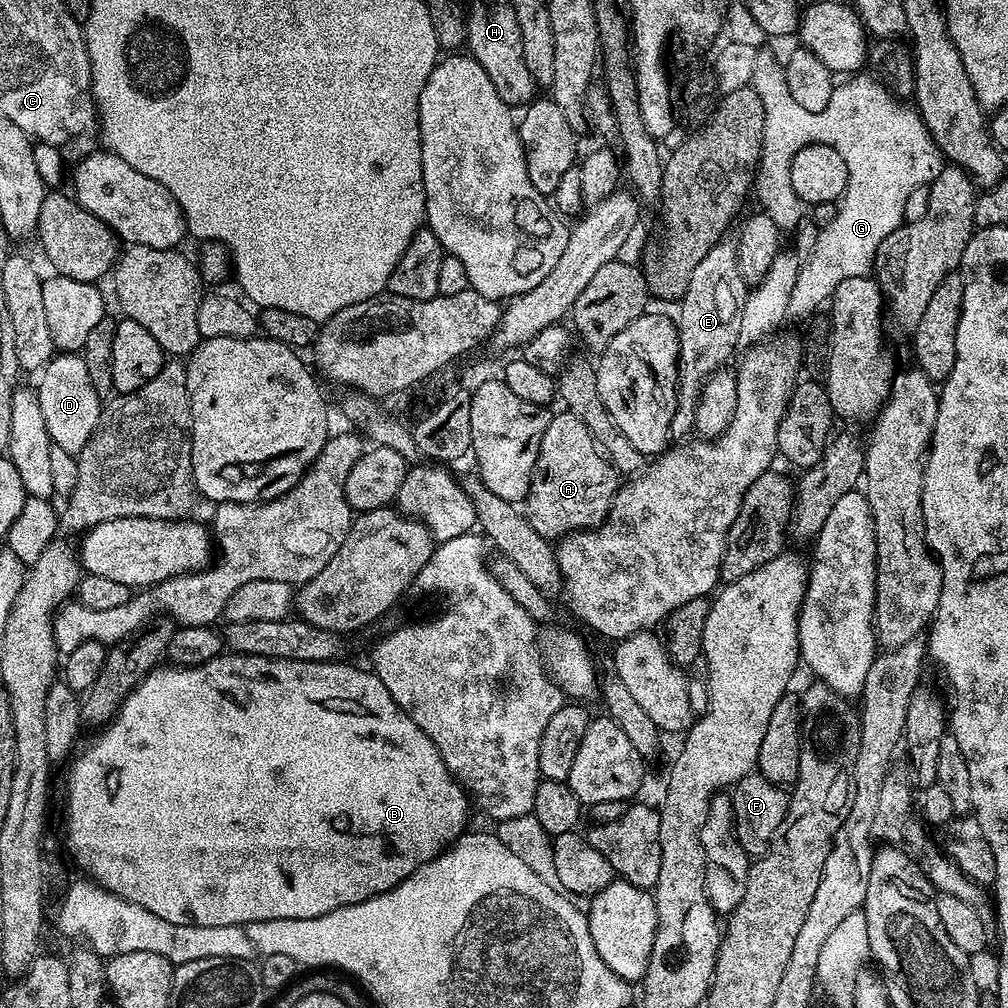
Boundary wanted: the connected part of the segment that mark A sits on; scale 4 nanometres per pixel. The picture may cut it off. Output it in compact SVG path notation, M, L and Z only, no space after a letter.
M560 410L549 419L542 434L522 513L539 535L563 538L570 532L599 528L608 517L617 487L618 473L600 451L590 430L573 412Z

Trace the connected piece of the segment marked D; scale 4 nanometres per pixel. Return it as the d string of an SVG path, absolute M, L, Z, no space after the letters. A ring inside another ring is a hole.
M53 355L39 376L40 384L35 385L36 397L42 406L42 419L46 421L46 430L53 444L62 446L62 450L67 452L79 454L98 426L102 407L102 397L96 393L90 382L90 373L86 370L83 355Z

